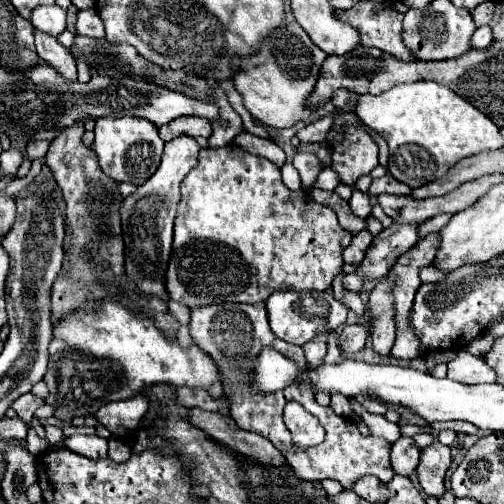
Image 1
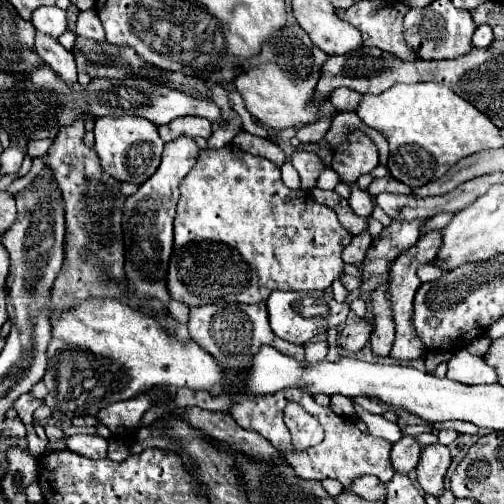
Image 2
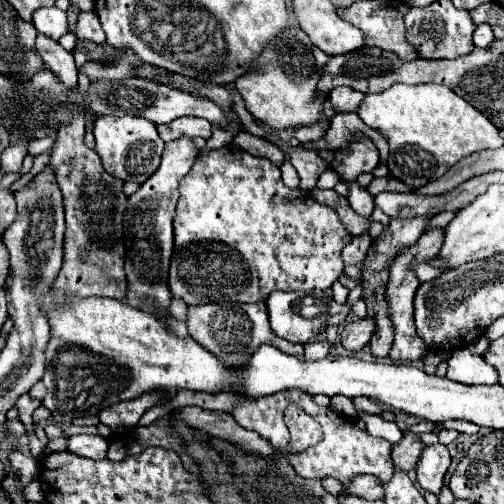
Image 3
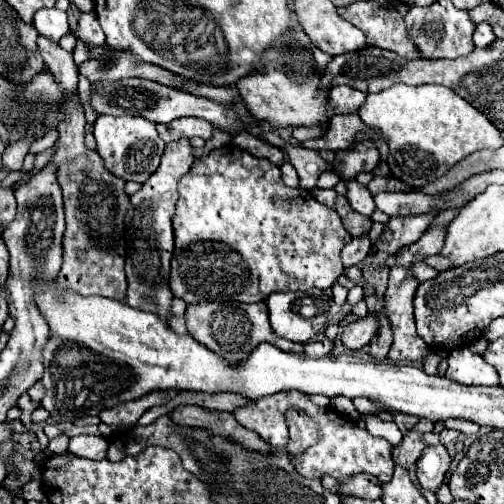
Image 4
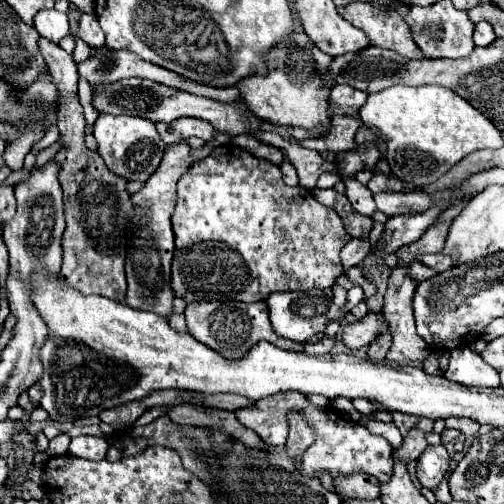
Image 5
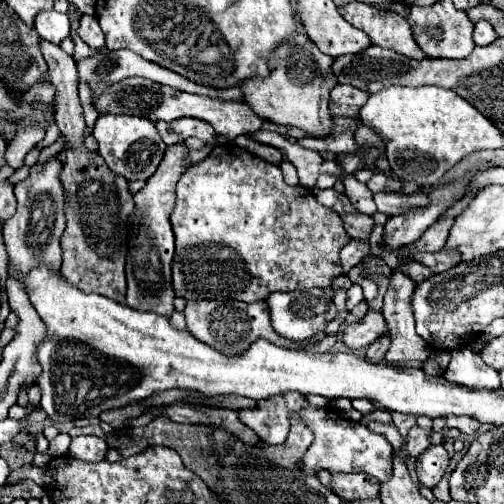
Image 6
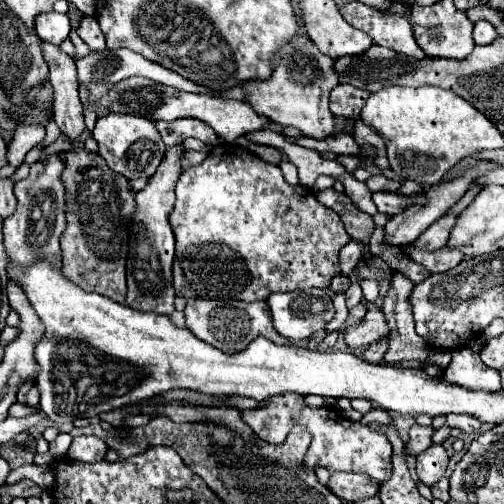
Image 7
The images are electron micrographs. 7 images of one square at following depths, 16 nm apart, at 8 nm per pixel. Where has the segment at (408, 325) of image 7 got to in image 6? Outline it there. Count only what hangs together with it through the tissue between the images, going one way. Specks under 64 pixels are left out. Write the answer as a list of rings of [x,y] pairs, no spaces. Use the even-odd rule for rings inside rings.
[[[400,268],[392,270],[390,286],[388,286],[388,292],[384,296],[384,306],[382,306],[382,314],[386,318],[386,324],[388,324],[388,330],[390,330],[390,336],[392,336],[392,344],[390,344],[390,350],[386,354],[386,360],[392,362],[392,364],[400,364],[400,362],[408,362],[408,360],[424,362],[430,354],[428,344],[414,330],[414,316],[412,316],[412,304],[410,304],[414,288],[416,288],[416,282],[410,280],[404,274],[404,270],[400,270]]]

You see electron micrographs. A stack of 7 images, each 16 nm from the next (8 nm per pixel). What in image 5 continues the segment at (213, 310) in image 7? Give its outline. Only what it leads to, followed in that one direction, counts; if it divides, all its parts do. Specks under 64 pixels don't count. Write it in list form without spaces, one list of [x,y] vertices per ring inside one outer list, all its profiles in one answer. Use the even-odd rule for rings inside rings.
[[[194,302],[194,304],[186,306],[186,326],[188,326],[188,332],[196,340],[200,340],[202,344],[208,344],[208,348],[212,348],[214,352],[220,352],[220,356],[228,356],[228,360],[248,352],[248,348],[252,348],[252,344],[256,344],[256,340],[268,340],[270,344],[276,344],[278,348],[288,348],[288,350],[294,350],[294,352],[304,350],[302,344],[280,338],[272,330],[266,302],[254,302],[254,304],[244,304],[244,302],[234,302],[234,304],[230,304],[230,302],[228,304],[226,302]]]

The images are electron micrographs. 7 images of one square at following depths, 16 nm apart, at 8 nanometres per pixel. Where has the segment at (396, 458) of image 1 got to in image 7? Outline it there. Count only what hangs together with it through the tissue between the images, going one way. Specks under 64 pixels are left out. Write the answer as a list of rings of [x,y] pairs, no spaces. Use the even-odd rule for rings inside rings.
[[[414,424],[410,428],[410,438],[408,438],[408,444],[404,446],[404,454],[406,454],[406,450],[412,456],[418,456],[420,452],[424,452],[432,444],[432,440],[430,440],[432,432],[434,432],[434,428],[424,428],[424,426]]]

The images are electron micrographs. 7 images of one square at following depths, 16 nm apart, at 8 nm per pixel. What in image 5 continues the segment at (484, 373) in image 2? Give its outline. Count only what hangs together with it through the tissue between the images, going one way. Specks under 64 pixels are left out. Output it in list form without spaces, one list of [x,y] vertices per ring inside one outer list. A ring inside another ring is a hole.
[[[470,348],[450,352],[450,364],[444,376],[464,386],[500,386],[498,372],[490,364],[484,364],[482,356],[474,354]]]

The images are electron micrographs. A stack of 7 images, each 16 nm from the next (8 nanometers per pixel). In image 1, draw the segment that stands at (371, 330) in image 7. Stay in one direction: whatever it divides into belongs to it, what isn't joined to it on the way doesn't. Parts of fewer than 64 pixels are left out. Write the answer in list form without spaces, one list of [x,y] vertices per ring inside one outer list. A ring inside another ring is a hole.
[[[346,324],[338,336],[338,348],[342,352],[360,352],[364,348],[368,328],[362,324]]]

